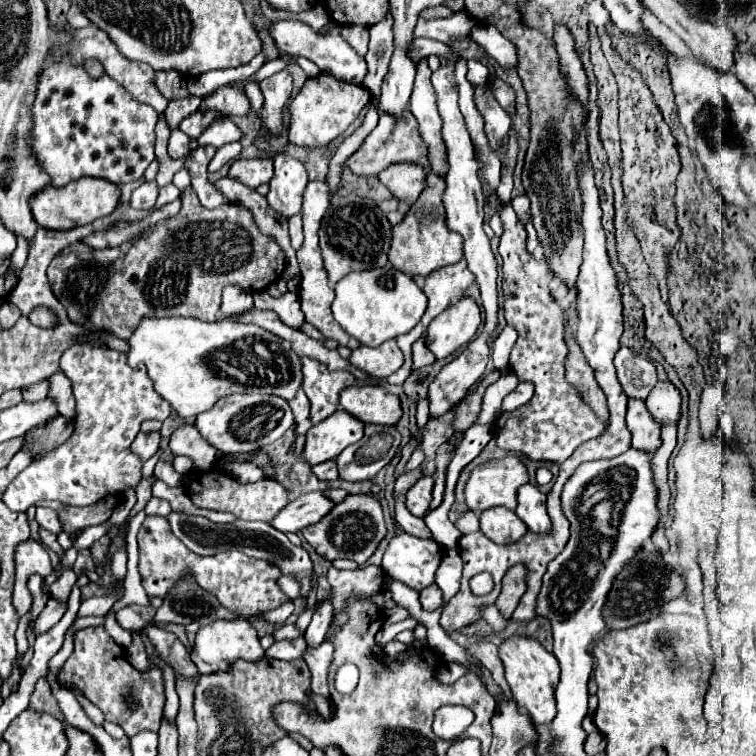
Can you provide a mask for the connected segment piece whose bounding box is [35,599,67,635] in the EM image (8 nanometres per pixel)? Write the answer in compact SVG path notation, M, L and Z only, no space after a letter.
M49 599L47 607L43 609L43 613L35 621L35 633L41 635L41 633L49 631L65 615L65 611L67 611L67 603L57 601L57 599Z

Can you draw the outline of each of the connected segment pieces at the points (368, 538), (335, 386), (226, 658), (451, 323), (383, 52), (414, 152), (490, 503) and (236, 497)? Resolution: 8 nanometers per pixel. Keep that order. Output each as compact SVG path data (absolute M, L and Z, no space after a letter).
M347 495L347 499L337 503L327 517L301 531L307 543L315 547L315 551L323 555L327 561L343 557L343 559L353 559L357 565L365 565L365 561L373 555L379 541L387 533L381 503L373 495Z
M301 357L303 363L303 389L311 403L309 421L321 423L339 409L339 393L355 383L355 377L349 371L329 371L327 365Z
M223 619L223 621L213 621L211 625L205 625L197 631L195 647L191 651L191 659L195 661L197 669L207 675L215 671L225 671L231 667L233 661L237 659L247 659L247 661L259 661L265 655L263 647L259 645L257 631L247 619Z
M465 295L431 321L427 329L427 347L437 359L445 359L473 339L479 323L479 305L473 297Z
M387 15L387 19L379 25L373 25L371 31L371 41L369 41L369 51L365 55L367 61L367 77L363 79L363 85L369 89L369 93L375 93L379 97L379 85L387 73L387 65L393 53L393 19Z
M411 111L403 113L403 121L391 121L391 117L381 117L379 125L369 133L365 143L355 151L355 155L349 157L347 167L357 175L377 175L391 163L419 163L423 167L429 167L427 161L427 147L419 137L419 129L415 125L415 117Z
M507 455L507 457L501 457L501 459L493 459L493 461L487 461L487 463L481 463L477 465L469 479L467 479L467 485L465 485L465 501L467 501L467 507L475 513L481 513L485 509L491 509L491 507L497 507L497 505L503 505L507 509L515 509L517 505L517 489L521 485L529 483L529 473L527 473L527 467L525 463L515 457L515 455Z
M193 469L187 475L187 493L197 507L213 511L229 511L239 519L265 521L265 523L269 523L271 517L275 517L275 513L279 513L279 509L283 509L289 503L285 487L279 485L275 479L261 479L257 483L243 485L219 469L209 469L209 471Z

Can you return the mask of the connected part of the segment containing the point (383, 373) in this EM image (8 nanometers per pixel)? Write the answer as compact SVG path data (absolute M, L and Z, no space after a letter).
M385 341L379 345L379 349L371 349L367 345L357 347L351 353L349 361L373 377L387 379L403 365L403 353L397 347L397 341Z

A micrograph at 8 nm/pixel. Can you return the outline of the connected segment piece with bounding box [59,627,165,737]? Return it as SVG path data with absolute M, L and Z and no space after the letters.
M87 627L79 631L79 643L75 643L73 653L61 667L59 681L75 683L79 691L103 711L107 721L119 723L123 727L125 735L133 737L145 729L159 731L165 707L163 669L149 661L147 671L137 671L133 665L129 665L123 647L109 637L105 627Z

